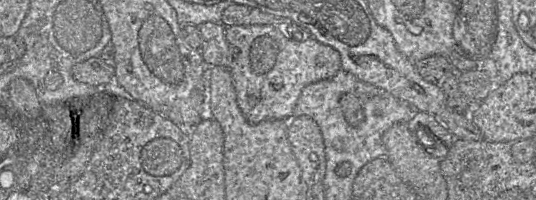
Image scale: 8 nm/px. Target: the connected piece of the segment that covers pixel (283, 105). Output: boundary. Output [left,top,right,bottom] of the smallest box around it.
[225,25,341,124]

